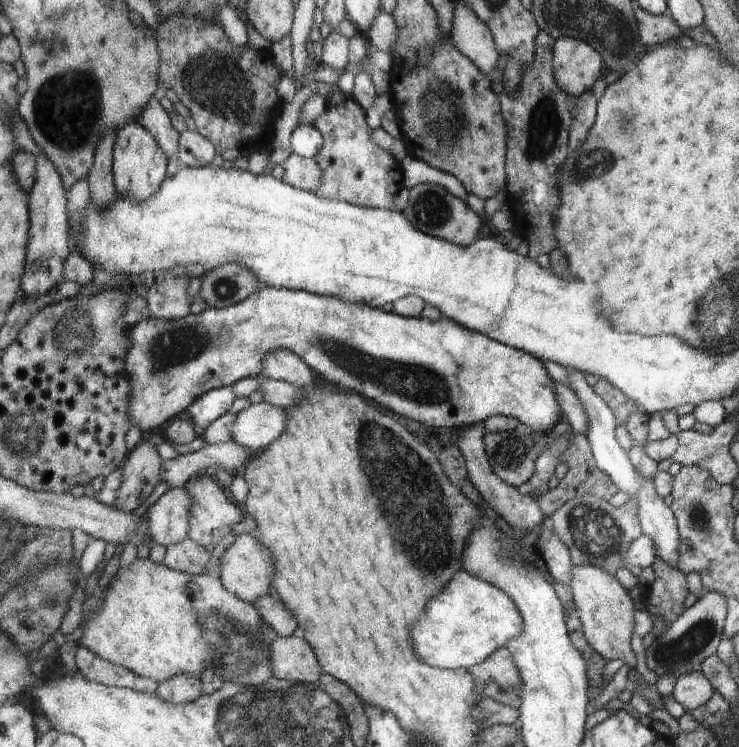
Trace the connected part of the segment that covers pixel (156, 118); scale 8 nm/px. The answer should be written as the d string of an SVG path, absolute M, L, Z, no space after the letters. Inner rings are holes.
M156 96L148 102L148 106L142 112L142 118L140 118L139 122L155 134L159 145L162 146L163 151L166 151L166 154L170 156L176 154L180 134L172 126L169 114L161 106Z

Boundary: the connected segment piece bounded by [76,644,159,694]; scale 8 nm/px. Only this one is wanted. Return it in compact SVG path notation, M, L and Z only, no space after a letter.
M84 644L78 648L76 662L78 670L82 671L86 678L90 678L90 680L114 684L114 686L120 686L120 688L134 688L134 690L148 692L148 694L158 690L159 682L152 680L152 678L142 678L128 667L104 660Z

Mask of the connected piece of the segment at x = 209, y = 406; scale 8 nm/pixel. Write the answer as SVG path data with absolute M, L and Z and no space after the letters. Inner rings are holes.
M230 387L209 390L189 406L191 422L205 429L213 420L228 412L234 398L236 397Z

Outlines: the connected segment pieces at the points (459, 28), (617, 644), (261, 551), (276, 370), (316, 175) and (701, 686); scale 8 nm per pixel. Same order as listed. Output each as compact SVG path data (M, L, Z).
M455 2L452 18L451 40L454 46L468 56L490 78L498 70L501 53L496 48L490 28L472 12L470 3Z
M582 565L573 566L569 586L577 613L576 624L588 645L606 661L622 659L625 663L634 662L635 654L630 648L634 630L634 606L623 584L602 567Z
M249 534L234 536L227 543L224 543L218 550L220 561L221 583L232 594L237 595L246 602L257 601L258 597L272 592L272 572L274 564L270 558L268 548L264 548L260 541Z
M278 349L265 354L266 366L260 377L286 381L296 386L310 386L310 368L293 352Z
M291 153L283 168L285 173L282 181L303 191L315 192L321 177L321 168L312 157L302 158L299 154Z
M698 669L690 674L680 674L674 684L673 697L688 712L705 705L714 695L715 691L709 680Z

